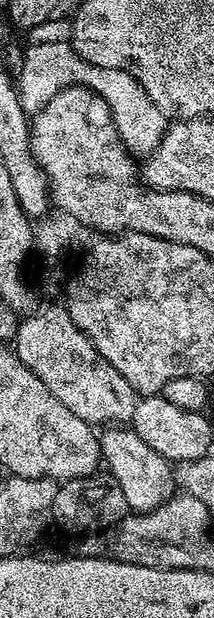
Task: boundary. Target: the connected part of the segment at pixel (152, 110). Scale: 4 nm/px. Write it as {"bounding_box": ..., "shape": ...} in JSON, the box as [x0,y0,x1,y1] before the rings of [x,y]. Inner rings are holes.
{"bounding_box":[16,41,168,157],"shape":[[[44,41],[28,48],[22,59],[20,75],[16,77],[20,106],[27,114],[40,111],[61,91],[63,86],[88,87],[99,94],[107,103],[112,119],[124,115],[124,123],[115,127],[126,148],[136,147],[138,157],[149,156],[155,151],[168,128],[168,118],[158,109],[142,85],[124,70],[112,70],[106,67],[92,66],[85,62],[71,47],[71,44],[60,41]]]}

